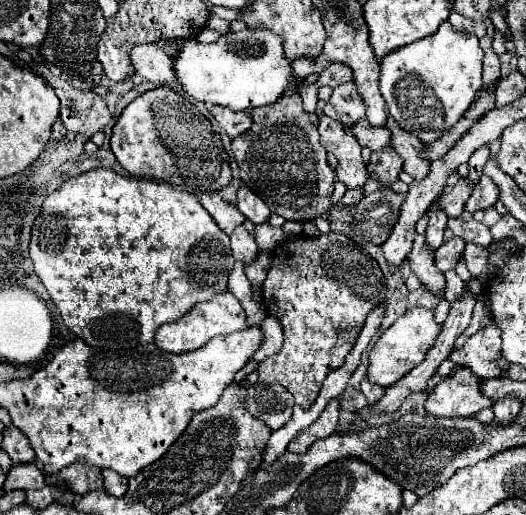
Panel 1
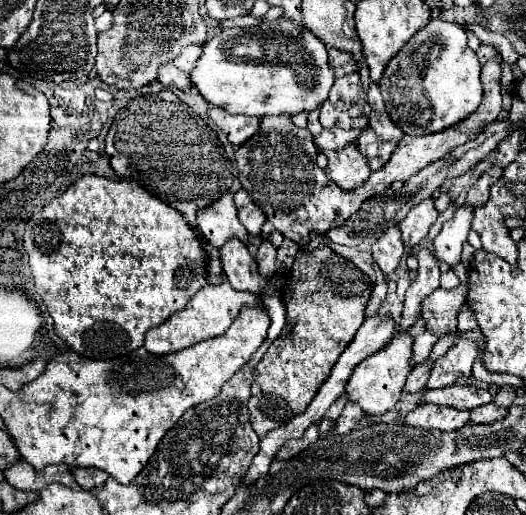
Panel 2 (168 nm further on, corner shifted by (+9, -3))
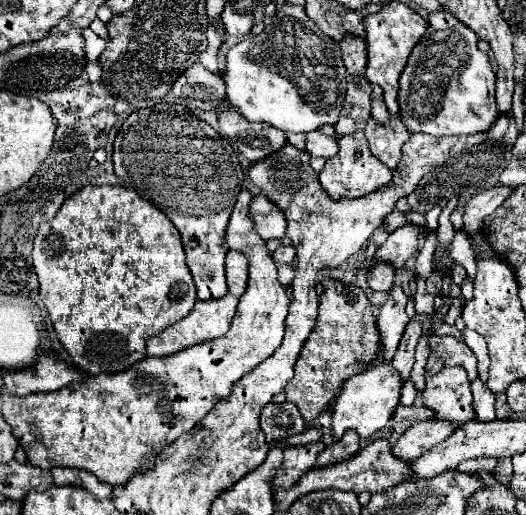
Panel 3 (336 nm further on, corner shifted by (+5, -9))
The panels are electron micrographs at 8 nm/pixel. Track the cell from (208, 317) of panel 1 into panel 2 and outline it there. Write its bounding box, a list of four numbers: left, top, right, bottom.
[144,280,262,354]

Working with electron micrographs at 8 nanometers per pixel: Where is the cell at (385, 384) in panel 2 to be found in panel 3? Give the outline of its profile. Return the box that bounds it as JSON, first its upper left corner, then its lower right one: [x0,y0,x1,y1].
[332,362,402,442]

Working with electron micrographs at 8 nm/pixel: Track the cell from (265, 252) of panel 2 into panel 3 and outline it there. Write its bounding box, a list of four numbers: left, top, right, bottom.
[272,246,296,264]

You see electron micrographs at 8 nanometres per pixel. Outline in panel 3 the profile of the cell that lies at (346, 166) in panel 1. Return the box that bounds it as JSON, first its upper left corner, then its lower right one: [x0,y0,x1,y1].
[320,132,392,198]

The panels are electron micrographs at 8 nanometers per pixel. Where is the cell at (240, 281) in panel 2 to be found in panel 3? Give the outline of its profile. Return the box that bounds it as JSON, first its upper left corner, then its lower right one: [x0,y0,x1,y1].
[226,250,248,296]

